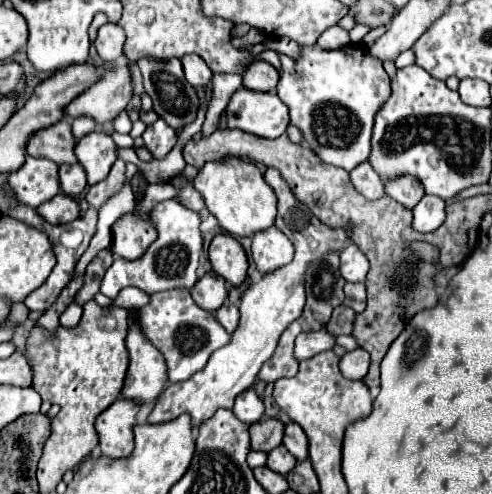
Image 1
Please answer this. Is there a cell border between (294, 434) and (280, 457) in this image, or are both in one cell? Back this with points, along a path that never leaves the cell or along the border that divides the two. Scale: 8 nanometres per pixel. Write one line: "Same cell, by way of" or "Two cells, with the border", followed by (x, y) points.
Two cells, with the border (282, 444), (287, 448), (287, 451), (289, 451), (291, 455), (294, 455), (298, 459), (298, 462)

